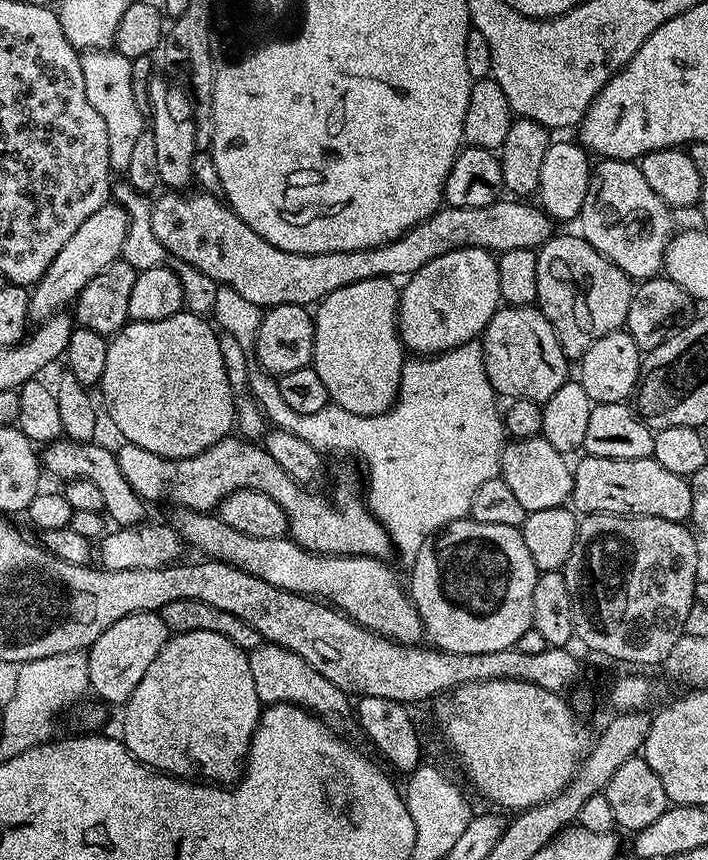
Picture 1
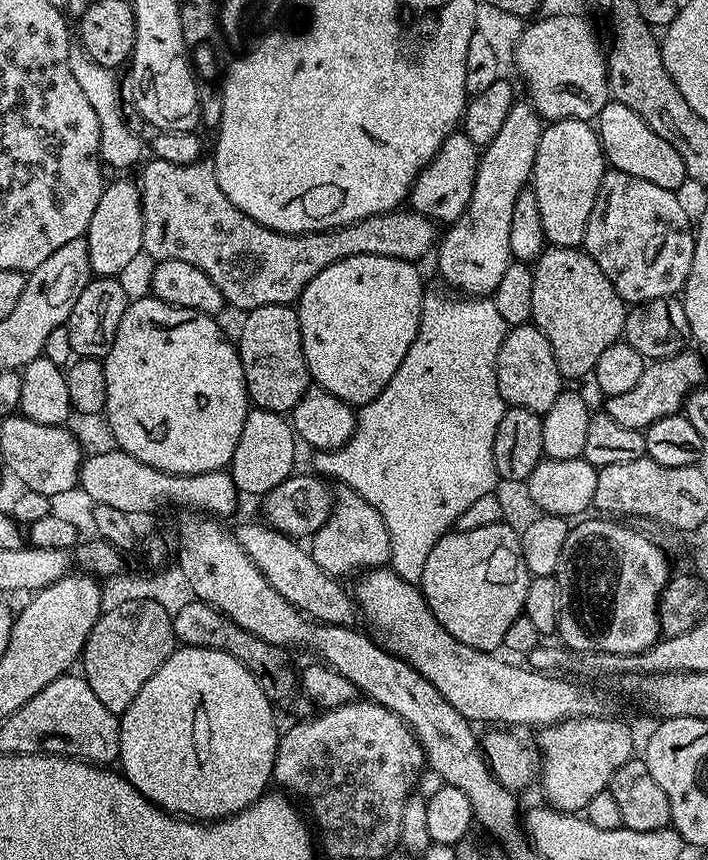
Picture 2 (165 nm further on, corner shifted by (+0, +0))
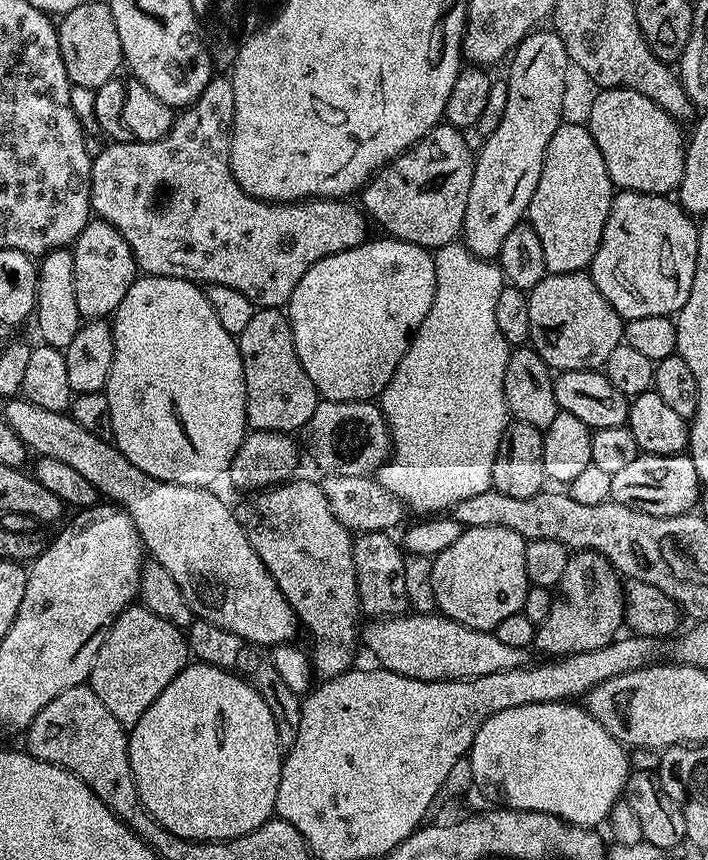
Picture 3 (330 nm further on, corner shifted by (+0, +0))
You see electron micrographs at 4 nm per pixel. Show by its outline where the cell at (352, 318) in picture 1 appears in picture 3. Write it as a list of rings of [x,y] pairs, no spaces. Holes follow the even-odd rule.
[[[369,238],[363,244],[354,246],[350,250],[342,250],[342,254],[330,254],[326,258],[314,262],[314,266],[310,266],[310,270],[306,270],[306,274],[302,274],[302,282],[298,282],[298,286],[294,286],[294,294],[290,294],[288,299],[286,311],[294,334],[294,350],[298,350],[298,362],[302,362],[302,370],[306,370],[306,374],[310,374],[310,382],[314,382],[317,393],[323,399],[371,401],[373,398],[379,397],[381,390],[390,382],[390,378],[394,378],[394,374],[398,370],[398,362],[402,362],[402,354],[406,354],[418,326],[422,326],[422,318],[426,318],[426,314],[430,314],[430,302],[434,302],[436,293],[433,253],[429,249],[405,240],[383,239]]]

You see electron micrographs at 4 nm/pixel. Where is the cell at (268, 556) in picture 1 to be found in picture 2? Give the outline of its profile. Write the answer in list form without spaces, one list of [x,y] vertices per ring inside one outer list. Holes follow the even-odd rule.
[[[385,566],[365,571],[357,580],[360,581],[357,582],[356,588],[354,587],[354,599],[359,615],[369,624],[367,627],[375,633],[379,643],[387,652],[400,656],[411,668],[418,670],[418,674],[422,674],[422,678],[426,678],[426,682],[430,682],[434,690],[438,690],[438,694],[442,694],[446,702],[450,702],[450,706],[454,706],[454,710],[458,710],[458,714],[465,716],[469,722],[475,722],[477,725],[486,724],[485,726],[495,724],[547,726],[579,716],[594,716],[601,711],[599,694],[591,692],[584,684],[575,684],[572,681],[575,679],[565,678],[560,674],[537,672],[534,668],[520,662],[513,662],[496,652],[474,650],[474,646],[466,646],[458,642],[458,638],[450,635],[438,622],[438,618],[434,618],[424,593],[419,587],[406,582],[397,572],[393,572],[391,567]]]

